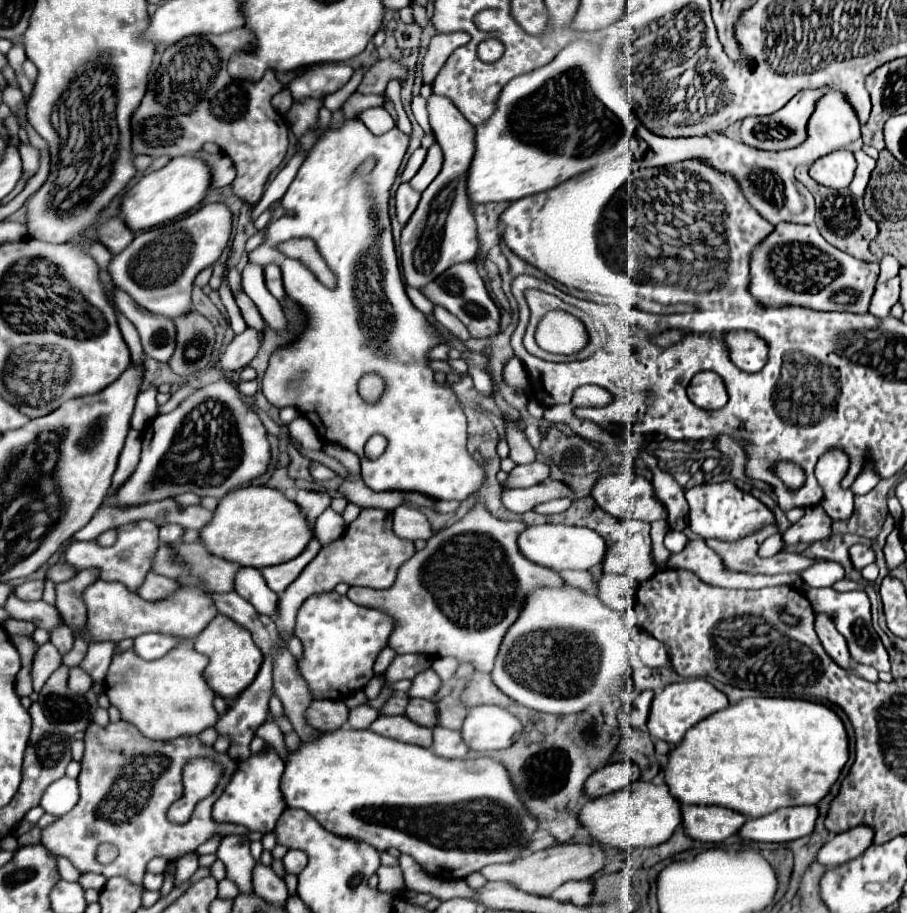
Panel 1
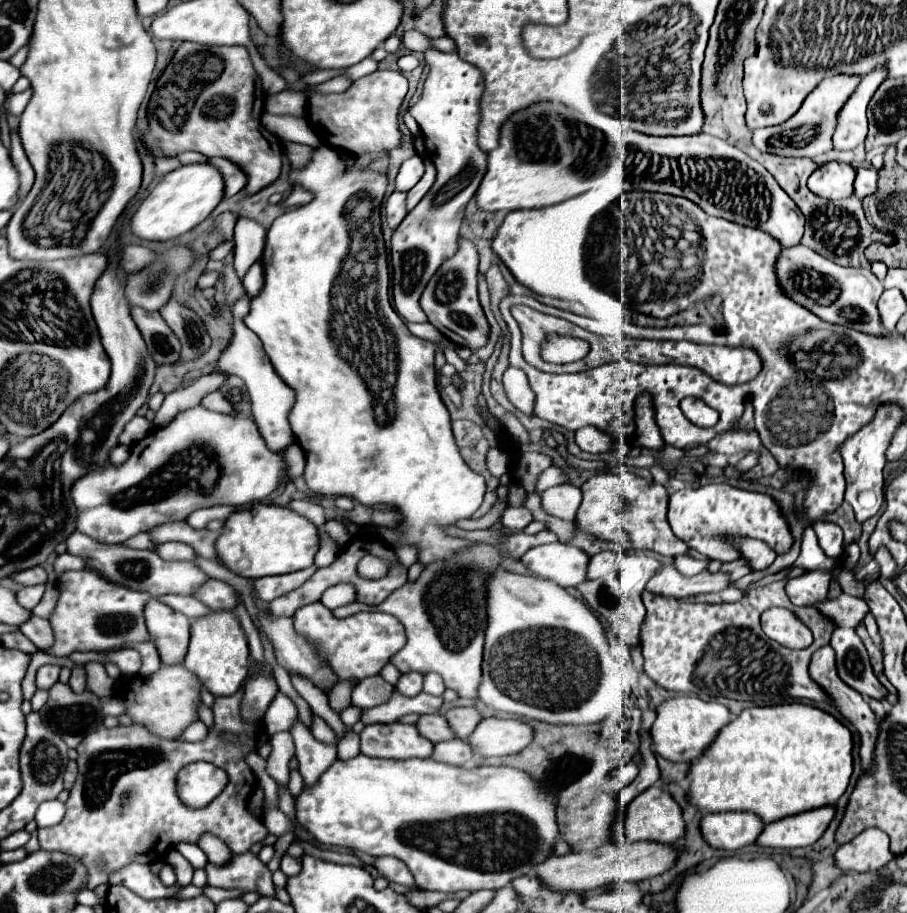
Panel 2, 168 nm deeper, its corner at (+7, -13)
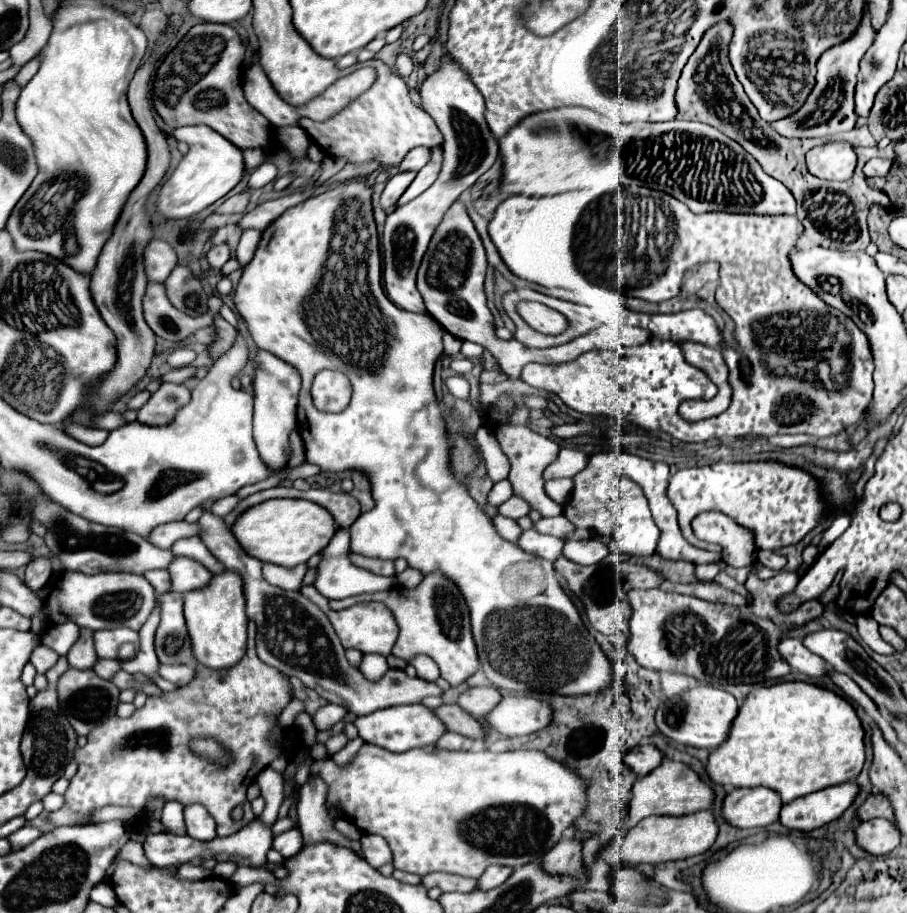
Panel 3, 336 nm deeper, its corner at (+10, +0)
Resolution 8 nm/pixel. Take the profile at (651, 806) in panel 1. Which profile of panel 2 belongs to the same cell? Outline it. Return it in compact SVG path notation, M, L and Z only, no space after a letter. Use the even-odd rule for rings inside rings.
M649 787L641 795L637 795L625 815L621 817L619 831L625 835L627 841L655 841L655 843L675 843L683 837L685 823L681 815L681 807L671 799L669 793L663 793L659 787Z

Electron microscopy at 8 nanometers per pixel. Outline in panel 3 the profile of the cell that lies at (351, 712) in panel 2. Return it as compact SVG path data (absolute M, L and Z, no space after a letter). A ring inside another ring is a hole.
M326 704L326 706L318 708L318 712L312 716L312 722L314 722L316 730L330 730L344 716L346 716L346 708L338 706L338 704Z

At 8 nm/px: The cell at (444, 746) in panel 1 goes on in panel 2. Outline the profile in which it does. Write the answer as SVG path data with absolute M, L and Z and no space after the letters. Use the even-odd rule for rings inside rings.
M449 739L449 741L437 743L431 757L435 761L447 763L447 765L465 765L473 757L473 753L471 753L471 747L465 741Z

